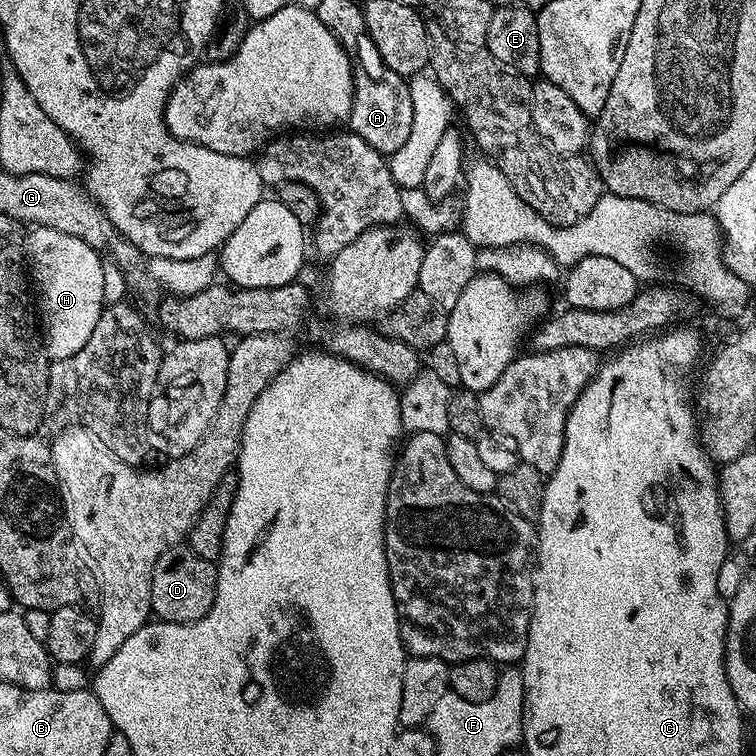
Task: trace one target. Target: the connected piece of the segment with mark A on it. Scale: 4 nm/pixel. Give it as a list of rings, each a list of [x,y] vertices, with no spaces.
[[[367,34],[361,35],[361,40],[354,48],[354,64],[358,71],[355,73],[356,89],[352,95],[352,109],[346,121],[347,127],[362,142],[374,146],[380,155],[390,158],[410,138],[410,126],[414,126],[414,102],[410,98],[409,81],[405,77],[394,74],[382,62],[382,54],[374,46]]]

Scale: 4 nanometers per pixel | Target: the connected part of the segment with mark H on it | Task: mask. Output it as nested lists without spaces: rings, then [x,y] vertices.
[[[33,227],[24,242],[26,268],[38,297],[38,316],[42,321],[42,339],[49,361],[70,358],[86,346],[98,318],[106,307],[102,278],[105,261],[82,238],[62,234],[62,230]]]

